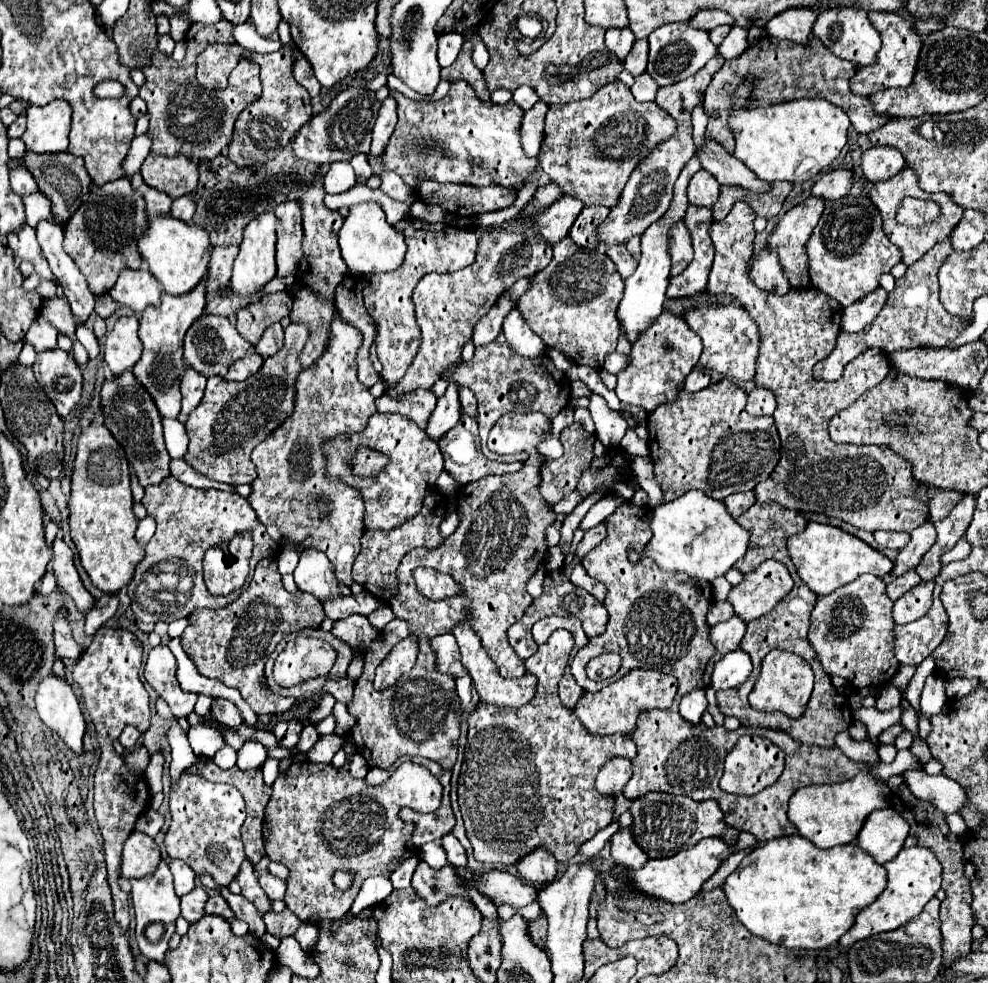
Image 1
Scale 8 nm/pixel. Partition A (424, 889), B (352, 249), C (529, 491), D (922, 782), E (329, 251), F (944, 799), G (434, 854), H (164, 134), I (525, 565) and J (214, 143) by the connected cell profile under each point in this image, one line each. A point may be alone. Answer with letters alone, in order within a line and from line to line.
A
B
C I
D F
E
G
H J

